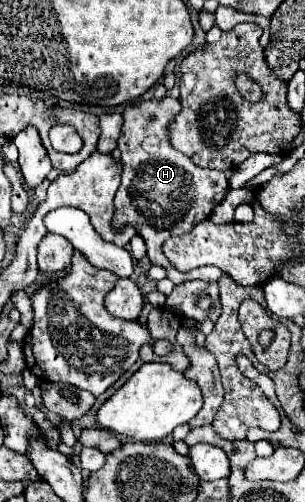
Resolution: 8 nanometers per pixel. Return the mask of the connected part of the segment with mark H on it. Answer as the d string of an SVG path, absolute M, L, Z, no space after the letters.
M165 96L161 100L143 100L139 104L127 104L123 110L123 128L121 128L121 136L119 136L119 150L121 150L121 162L123 162L123 180L121 186L115 194L115 212L121 214L123 222L133 224L137 234L145 240L147 244L147 258L151 260L151 264L159 264L167 270L167 278L173 280L175 284L181 284L185 280L219 280L223 276L223 272L217 266L201 266L195 268L193 272L179 272L167 258L163 258L163 242L171 236L181 236L193 230L195 224L207 220L213 212L213 208L225 198L227 190L229 190L229 182L225 178L225 174L221 170L205 170L195 166L185 154L173 150L173 146L169 146L169 136L167 136L167 126L169 122L179 114L181 110L181 102L177 98Z

